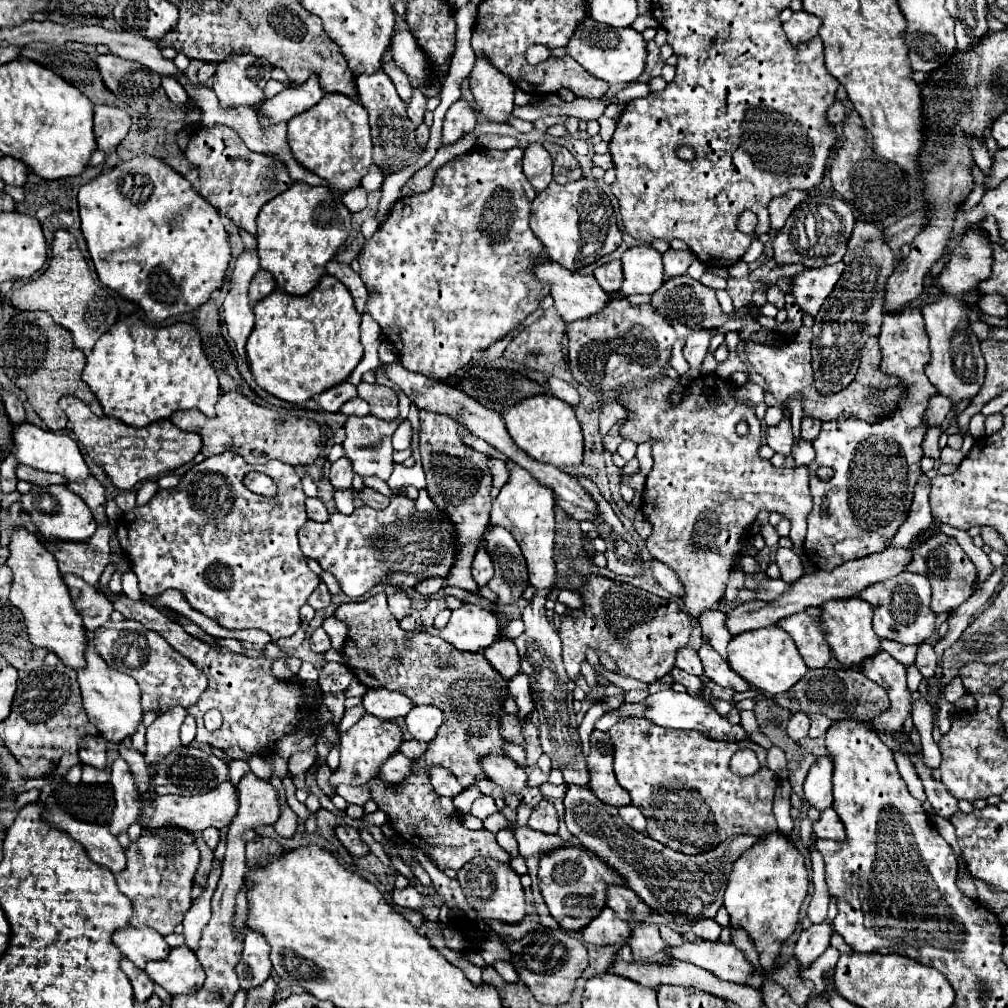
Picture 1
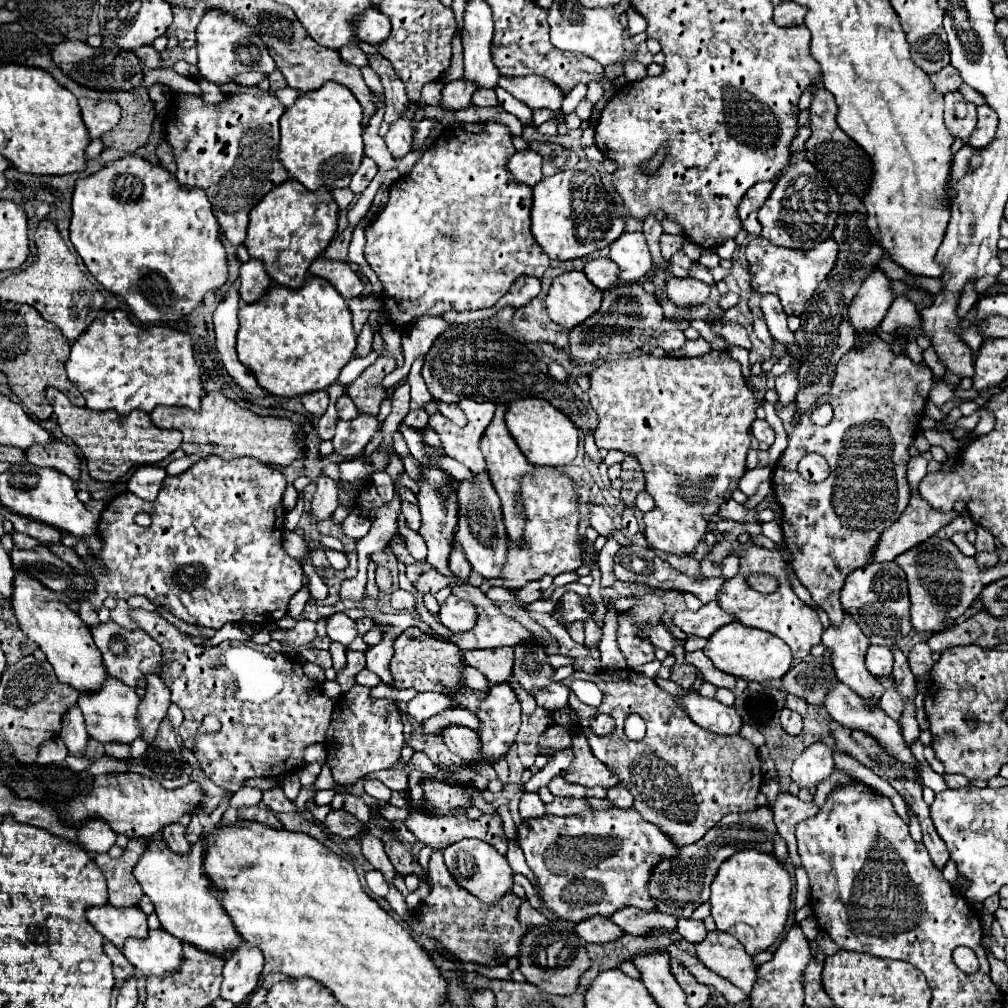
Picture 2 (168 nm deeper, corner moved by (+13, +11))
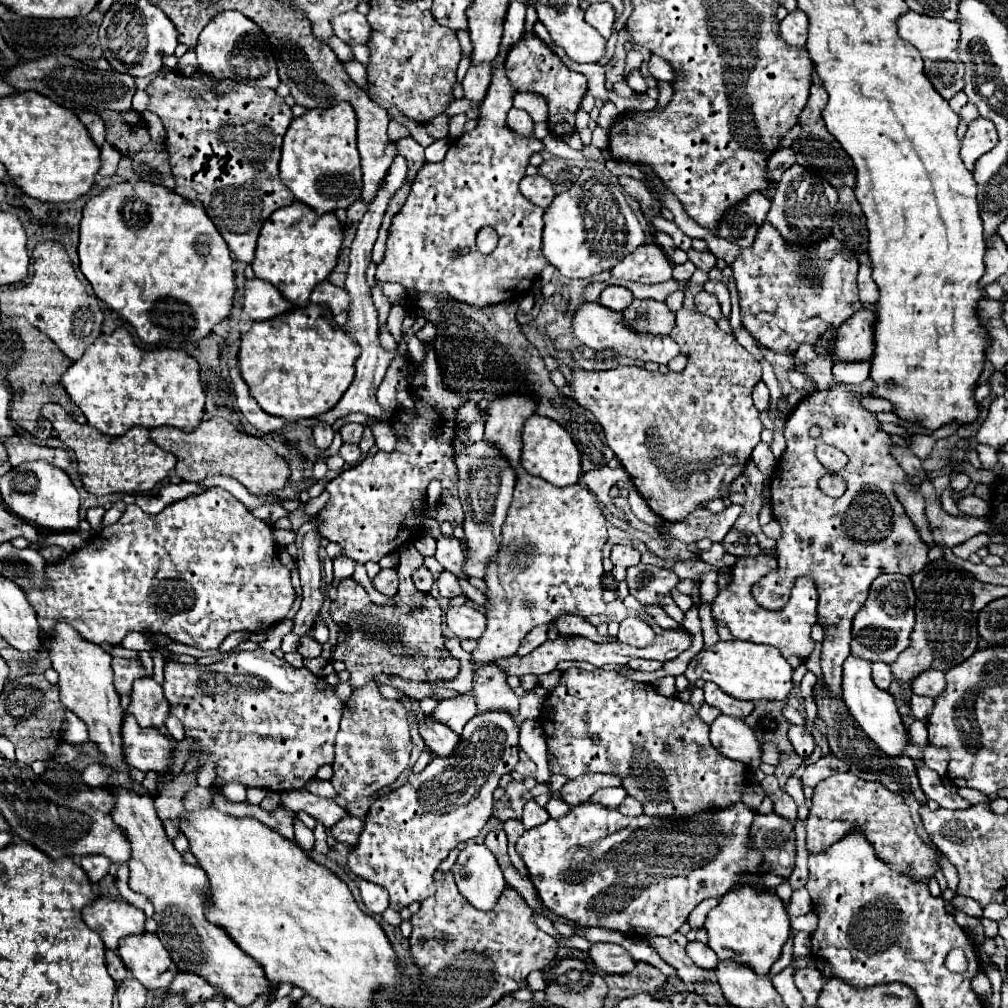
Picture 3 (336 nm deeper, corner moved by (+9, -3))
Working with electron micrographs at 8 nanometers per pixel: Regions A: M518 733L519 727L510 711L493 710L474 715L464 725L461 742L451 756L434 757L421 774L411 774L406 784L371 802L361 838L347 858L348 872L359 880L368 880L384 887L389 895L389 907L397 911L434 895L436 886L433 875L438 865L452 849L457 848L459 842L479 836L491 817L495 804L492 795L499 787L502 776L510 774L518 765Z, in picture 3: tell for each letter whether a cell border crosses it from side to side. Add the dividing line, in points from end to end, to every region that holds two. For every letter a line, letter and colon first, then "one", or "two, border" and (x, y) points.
A: one

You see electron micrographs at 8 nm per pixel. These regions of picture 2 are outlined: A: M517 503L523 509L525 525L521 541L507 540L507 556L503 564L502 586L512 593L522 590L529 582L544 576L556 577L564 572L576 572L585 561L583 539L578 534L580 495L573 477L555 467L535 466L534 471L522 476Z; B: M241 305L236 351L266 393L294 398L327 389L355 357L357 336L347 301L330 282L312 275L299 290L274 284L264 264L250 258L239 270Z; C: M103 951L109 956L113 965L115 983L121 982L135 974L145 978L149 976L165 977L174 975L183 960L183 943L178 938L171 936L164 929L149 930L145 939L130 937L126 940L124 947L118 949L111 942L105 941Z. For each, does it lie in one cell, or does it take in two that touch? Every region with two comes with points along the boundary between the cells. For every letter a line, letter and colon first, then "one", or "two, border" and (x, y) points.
A: one
B: two, border (273, 283), (257, 301), (252, 303), (242, 302)
C: two, border (121, 949), (121, 953), (138, 973)

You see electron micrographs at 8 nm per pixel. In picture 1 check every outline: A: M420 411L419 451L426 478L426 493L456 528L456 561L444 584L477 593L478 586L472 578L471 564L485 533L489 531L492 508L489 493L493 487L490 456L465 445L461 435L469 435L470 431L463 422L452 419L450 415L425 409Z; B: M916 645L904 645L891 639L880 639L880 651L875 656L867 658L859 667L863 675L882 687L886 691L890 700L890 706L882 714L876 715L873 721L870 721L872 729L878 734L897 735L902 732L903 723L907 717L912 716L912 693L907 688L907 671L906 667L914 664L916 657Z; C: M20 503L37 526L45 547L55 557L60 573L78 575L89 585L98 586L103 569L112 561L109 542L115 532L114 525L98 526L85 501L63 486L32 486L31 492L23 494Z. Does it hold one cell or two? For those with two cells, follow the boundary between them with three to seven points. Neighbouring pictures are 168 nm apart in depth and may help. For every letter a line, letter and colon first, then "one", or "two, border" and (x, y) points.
A: one
B: two, border (880, 650), (888, 652), (906, 666)
C: two, border (98, 526), (86, 541), (44, 542)

